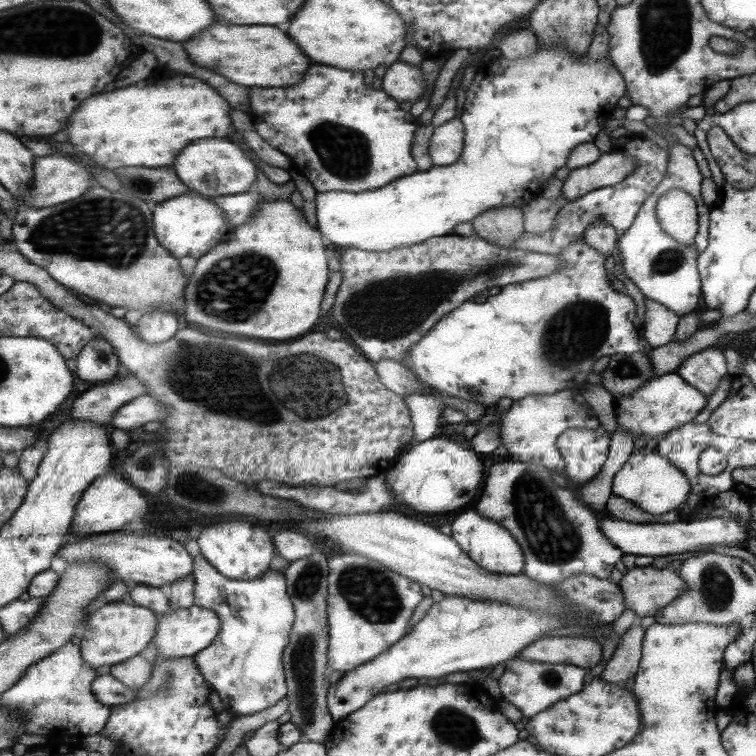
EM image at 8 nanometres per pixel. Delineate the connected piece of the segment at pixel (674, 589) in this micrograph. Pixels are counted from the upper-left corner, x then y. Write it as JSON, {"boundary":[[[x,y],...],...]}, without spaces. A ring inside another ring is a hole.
{"boundary":[[[652,564],[628,570],[618,587],[624,592],[626,608],[633,610],[638,620],[655,616],[688,590],[686,581],[676,570],[671,567],[656,569]]]}

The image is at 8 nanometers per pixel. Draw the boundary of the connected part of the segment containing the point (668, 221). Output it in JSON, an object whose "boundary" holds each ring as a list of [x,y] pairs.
{"boundary":[[[672,188],[658,200],[656,217],[665,237],[676,243],[691,246],[699,230],[699,213],[694,197],[680,190]]]}

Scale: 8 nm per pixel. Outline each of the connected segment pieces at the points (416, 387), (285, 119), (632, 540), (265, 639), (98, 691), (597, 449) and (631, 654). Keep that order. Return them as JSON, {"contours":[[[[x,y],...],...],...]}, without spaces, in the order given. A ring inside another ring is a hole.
{"contours":[[[[380,360],[375,363],[376,372],[379,373],[380,380],[392,392],[398,393],[400,396],[408,396],[408,394],[416,394],[416,392],[424,392],[428,394],[430,389],[420,383],[414,373],[402,366],[402,363],[396,360]]],[[[314,64],[312,68],[308,68],[308,76],[304,76],[304,80],[300,84],[294,84],[289,87],[278,88],[250,88],[250,104],[251,116],[255,131],[270,146],[276,147],[280,152],[292,159],[293,168],[300,174],[304,174],[314,186],[317,192],[338,191],[342,192],[364,192],[364,190],[373,191],[382,187],[386,187],[393,180],[402,178],[404,175],[410,176],[419,171],[418,162],[414,157],[414,140],[416,134],[416,118],[409,112],[400,110],[400,106],[396,108],[396,99],[392,100],[389,93],[384,94],[383,89],[368,88],[364,84],[364,74],[362,71],[340,70],[334,66],[322,66],[322,64]]],[[[606,514],[600,521],[600,530],[612,544],[616,545],[616,548],[620,548],[628,554],[642,556],[667,556],[684,552],[699,554],[705,552],[706,548],[710,548],[712,544],[743,546],[741,543],[747,542],[746,546],[748,546],[750,529],[738,524],[734,518],[729,518],[727,515],[723,517],[708,516],[706,519],[692,521],[685,518],[668,524],[640,524],[612,518]]],[[[202,554],[194,556],[195,570],[195,605],[214,610],[220,616],[220,634],[215,642],[202,652],[194,655],[196,666],[204,676],[209,688],[216,692],[220,701],[233,716],[256,715],[274,707],[280,700],[287,697],[286,672],[283,666],[283,652],[290,642],[295,622],[295,607],[291,595],[287,592],[286,576],[276,569],[268,569],[262,576],[252,580],[232,580],[225,577],[211,561]]],[[[110,673],[98,675],[91,685],[91,692],[102,704],[110,708],[119,707],[138,698],[136,691],[124,687]]],[[[604,425],[596,429],[570,427],[558,438],[561,459],[565,462],[570,486],[586,484],[603,470],[611,438]]],[[[638,622],[623,634],[604,670],[601,680],[607,684],[625,685],[642,665],[644,628]]]]}

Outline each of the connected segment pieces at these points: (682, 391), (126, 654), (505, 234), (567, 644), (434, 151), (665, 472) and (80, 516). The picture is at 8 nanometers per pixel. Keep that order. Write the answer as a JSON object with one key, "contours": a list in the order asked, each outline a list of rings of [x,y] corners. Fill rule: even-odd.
{"contours":[[[[678,372],[651,378],[638,391],[628,396],[612,395],[612,397],[614,397],[614,414],[618,427],[622,427],[624,431],[630,431],[634,439],[641,436],[654,438],[691,423],[708,402],[704,392],[688,384]]],[[[123,601],[96,605],[87,618],[84,636],[81,638],[84,660],[98,670],[102,666],[114,666],[140,654],[155,638],[160,616],[150,608],[129,605]]],[[[513,206],[489,210],[482,216],[476,216],[471,223],[478,237],[505,249],[514,248],[511,245],[525,232],[523,213]]],[[[542,638],[524,652],[524,660],[540,660],[552,664],[578,665],[588,672],[602,662],[602,645],[592,638]]],[[[458,116],[434,129],[429,154],[436,166],[454,164],[463,151],[465,128]]],[[[644,447],[642,450],[634,450],[634,454],[624,463],[613,479],[612,494],[630,500],[646,513],[663,515],[679,509],[684,511],[693,486],[688,476],[682,469],[676,467],[668,457],[663,457],[655,449]]],[[[102,475],[84,492],[79,504],[76,504],[76,514],[72,518],[72,539],[78,540],[88,536],[118,531],[128,522],[142,518],[148,512],[146,496],[130,486],[124,480],[114,478],[114,475]]]]}

